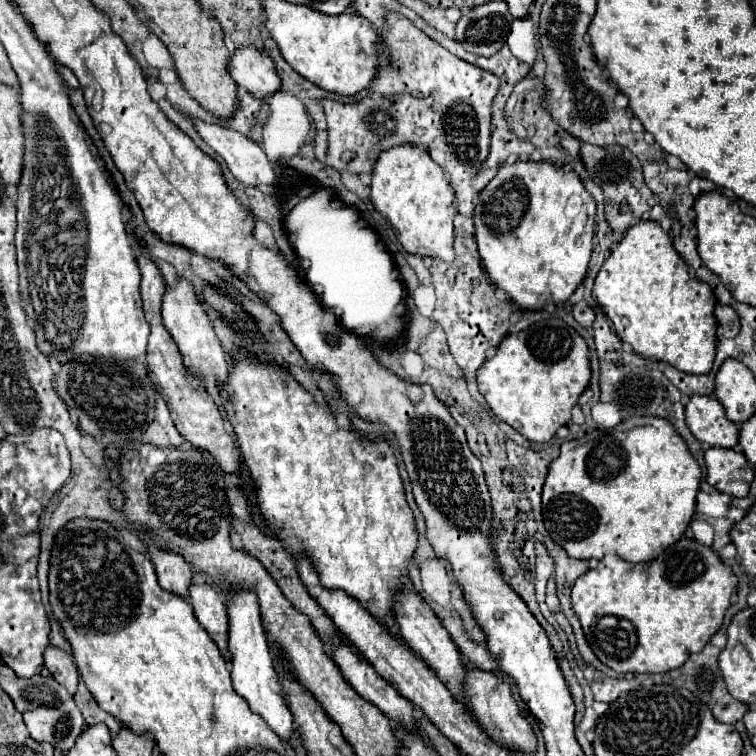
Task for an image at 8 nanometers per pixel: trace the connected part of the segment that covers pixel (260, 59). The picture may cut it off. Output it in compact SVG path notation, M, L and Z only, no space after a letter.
M244 44L236 48L228 60L230 76L236 80L236 84L244 86L244 90L252 92L258 100L270 96L280 88L280 76L272 58L256 46Z

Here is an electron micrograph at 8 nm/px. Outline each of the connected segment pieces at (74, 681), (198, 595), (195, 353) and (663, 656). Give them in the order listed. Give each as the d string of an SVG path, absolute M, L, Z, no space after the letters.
M50 646L48 652L44 652L44 666L48 666L50 674L52 674L70 694L76 692L76 688L78 688L78 670L76 670L76 664L74 664L72 656L68 656L66 652Z
M192 582L188 590L188 602L194 608L194 616L200 626L210 634L210 638L218 644L222 656L228 656L228 614L222 594L212 584L196 584Z
M178 278L174 286L168 286L162 298L162 318L164 318L164 326L166 330L172 334L174 342L178 344L184 364L196 374L200 376L206 384L214 382L220 384L226 380L228 376L228 366L230 366L230 356L222 350L220 340L214 332L214 326L202 306L202 302L198 300L198 294L194 290L194 286L186 280L186 278Z
M682 538L666 548L658 560L648 564L628 564L618 556L604 556L594 570L588 570L576 580L572 588L572 606L582 622L590 648L602 664L620 674L656 674L680 668L690 654L700 652L708 644L722 626L736 588L738 578L710 546Z

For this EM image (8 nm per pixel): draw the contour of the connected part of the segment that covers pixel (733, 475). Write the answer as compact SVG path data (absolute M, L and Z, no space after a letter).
M708 448L704 458L708 466L706 480L710 486L728 496L748 496L750 484L754 480L754 466L742 452L732 448Z

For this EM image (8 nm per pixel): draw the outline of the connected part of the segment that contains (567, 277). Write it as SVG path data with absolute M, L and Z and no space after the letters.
M516 160L502 164L498 174L480 192L476 206L476 244L486 274L498 288L510 294L512 302L524 310L540 310L546 304L566 302L582 282L594 250L594 216L596 204L576 172L556 168L548 160Z

